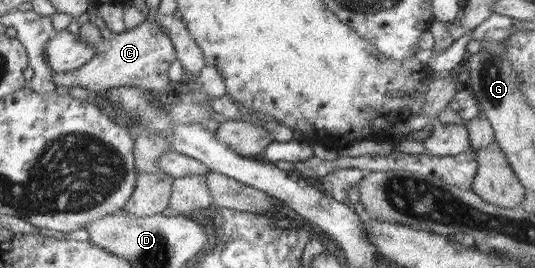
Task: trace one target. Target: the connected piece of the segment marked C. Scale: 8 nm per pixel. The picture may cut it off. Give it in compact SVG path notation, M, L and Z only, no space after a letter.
M147 17L140 26L120 33L112 32L106 24L98 27L102 35L100 50L83 66L70 72L55 72L51 79L56 86L82 86L92 96L107 89L136 87L157 96L173 92L169 79L170 65L177 59L171 38L158 29Z

